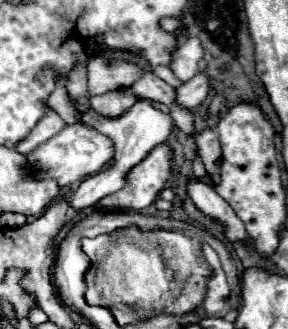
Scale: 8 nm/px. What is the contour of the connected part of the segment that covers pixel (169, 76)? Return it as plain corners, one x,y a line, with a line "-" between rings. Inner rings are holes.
157,66
157,68
155,68
155,74
157,74
161,80
165,80
169,86
173,86
173,88
181,86
181,82
173,76
173,72
169,70
169,66

